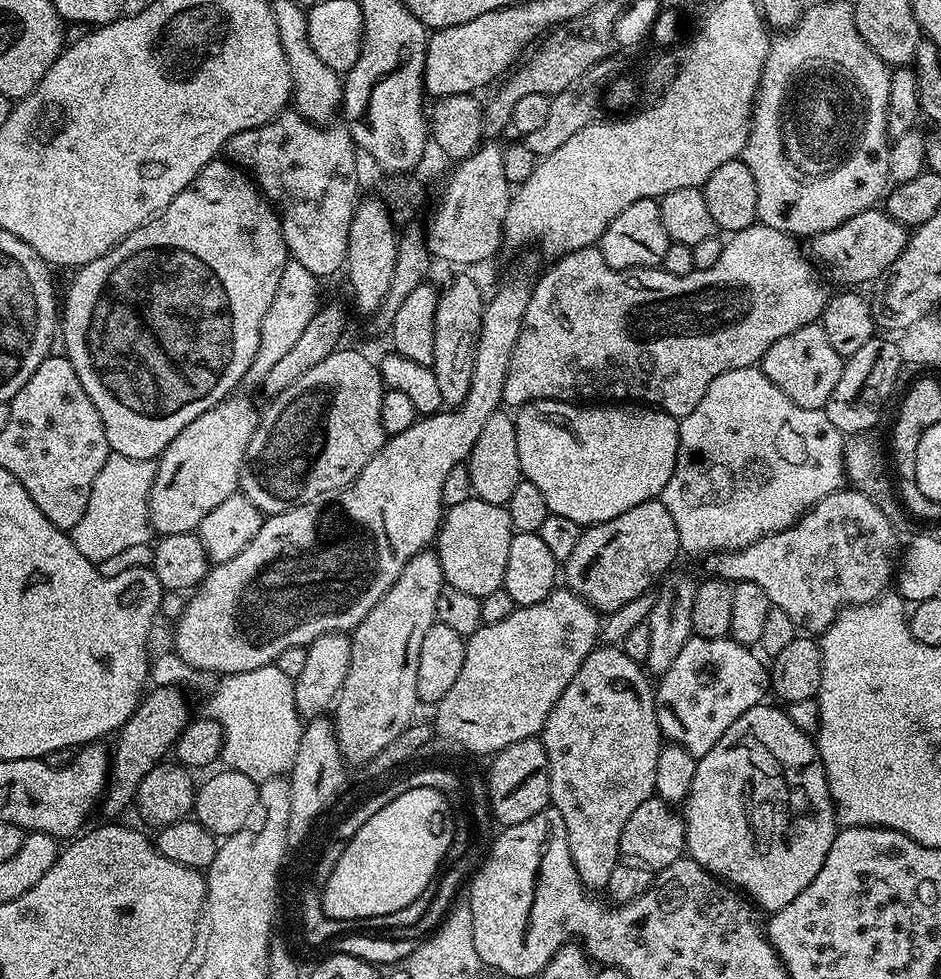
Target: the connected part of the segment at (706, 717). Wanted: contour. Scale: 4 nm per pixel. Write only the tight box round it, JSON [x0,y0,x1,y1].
[654,635,770,758]

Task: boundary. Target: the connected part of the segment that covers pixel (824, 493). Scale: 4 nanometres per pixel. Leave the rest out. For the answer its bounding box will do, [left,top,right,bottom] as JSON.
[659,367,845,554]

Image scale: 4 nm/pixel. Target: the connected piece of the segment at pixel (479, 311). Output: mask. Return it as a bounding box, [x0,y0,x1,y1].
[430,276,485,409]

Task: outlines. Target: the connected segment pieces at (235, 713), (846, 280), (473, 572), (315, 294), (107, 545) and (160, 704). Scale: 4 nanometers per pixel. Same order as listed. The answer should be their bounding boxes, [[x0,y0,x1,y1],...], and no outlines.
[[206,666,302,782],[810,207,909,286],[434,498,513,597],[250,259,321,377],[70,452,156,566],[102,687,190,818]]

